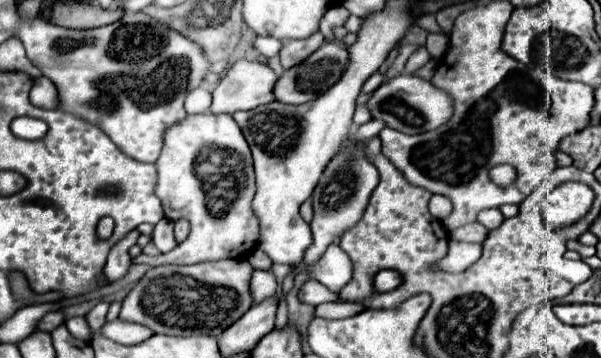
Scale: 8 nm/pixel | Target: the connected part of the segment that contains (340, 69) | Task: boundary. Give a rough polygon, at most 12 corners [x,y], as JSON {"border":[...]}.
{"border":[[325,42],[277,80],[283,104],[327,92],[349,64],[347,44]]}

